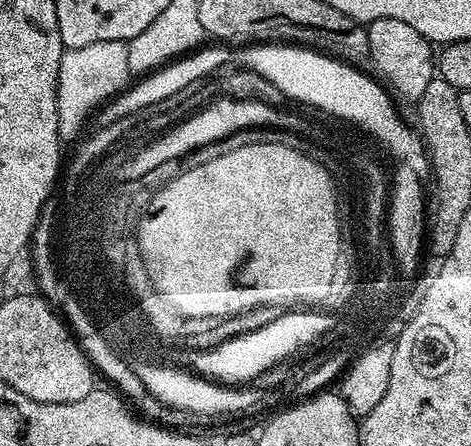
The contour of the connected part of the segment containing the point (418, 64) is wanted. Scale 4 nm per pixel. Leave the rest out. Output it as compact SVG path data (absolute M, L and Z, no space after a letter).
M377 19L366 26L366 31L369 35L370 64L375 65L376 69L374 72L396 94L399 92L411 103L418 102L425 87L429 87L429 83L437 75L437 57L433 52L432 42L426 41L417 31L413 31L409 23L401 23L401 19Z

